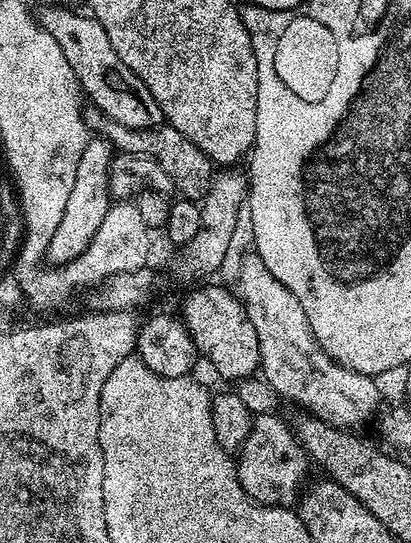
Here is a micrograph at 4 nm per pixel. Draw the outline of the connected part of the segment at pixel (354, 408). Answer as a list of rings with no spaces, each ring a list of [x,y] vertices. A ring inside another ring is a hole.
[[[246,253],[243,257],[235,294],[244,305],[247,317],[251,317],[255,337],[259,337],[260,374],[282,400],[290,399],[301,406],[298,408],[342,429],[357,429],[360,423],[378,414],[377,406],[381,403],[378,380],[339,365],[321,348],[309,327],[307,313],[303,313],[303,305],[299,305],[291,289],[274,277],[256,253]]]

